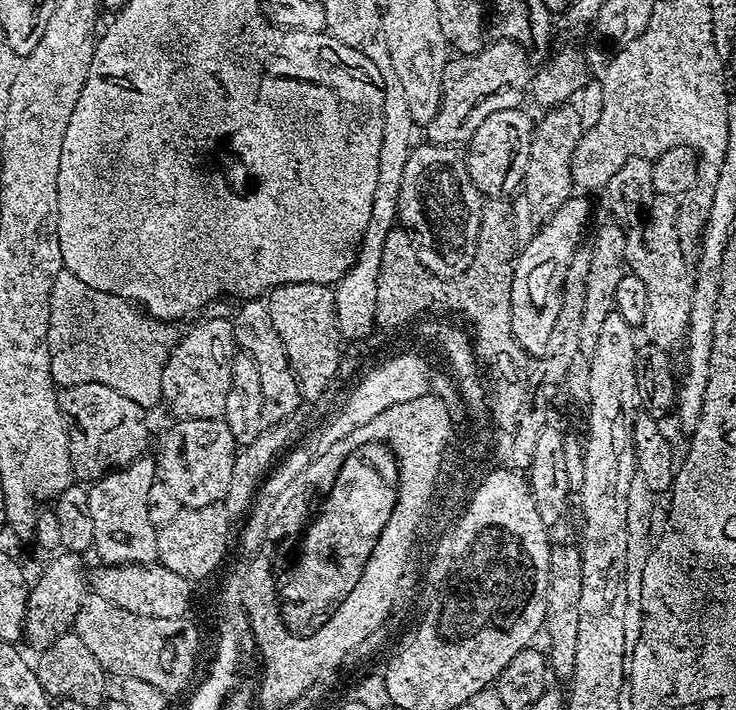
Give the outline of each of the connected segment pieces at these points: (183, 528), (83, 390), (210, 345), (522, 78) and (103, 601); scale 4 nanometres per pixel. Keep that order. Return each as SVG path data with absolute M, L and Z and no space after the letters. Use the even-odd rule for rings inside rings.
M211 504L205 508L183 511L175 521L159 529L156 537L156 555L159 563L170 571L184 576L189 582L204 580L227 561L228 539L232 536L232 520L229 509Z
M102 383L73 385L65 391L62 407L74 427L70 431L72 453L94 478L119 467L127 467L145 452L147 426L142 422L145 409L120 391Z
M216 316L196 324L169 351L162 370L162 400L176 420L219 420L232 388L232 367L238 355L233 321ZM177 347L177 348L176 348Z
M508 42L505 48L500 44L492 44L481 47L478 52L465 52L456 54L449 59L444 71L444 89L442 90L442 102L438 106L438 114L426 125L427 139L434 144L446 144L449 146L459 145L472 139L474 130L490 118L490 114L498 114L498 110L510 110L520 108L525 96L529 95L532 82L534 64L528 61L524 53L523 43Z
M96 594L96 596L89 595L83 606L80 608L80 613L76 616L74 621L74 631L76 635L82 638L82 642L86 642L86 646L90 646L90 650L94 650L94 656L98 658L98 662L102 662L102 666L109 673L121 672L121 677L132 677L146 682L152 687L159 689L164 694L170 692L180 692L192 680L192 675L196 672L196 663L200 660L200 651L204 648L204 640L200 637L200 628L194 621L189 618L150 618L146 614L134 614L130 610L122 610L122 606L118 606L113 600L108 600L103 594Z

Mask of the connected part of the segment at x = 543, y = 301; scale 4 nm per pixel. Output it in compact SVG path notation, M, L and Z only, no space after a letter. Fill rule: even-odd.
M573 194L556 213L537 227L531 240L519 249L512 270L512 289L510 290L510 310L512 333L521 348L532 358L543 358L546 342L554 331L558 310L562 306L564 279L576 252L581 251L580 239L584 227L592 216L592 208L580 194Z

